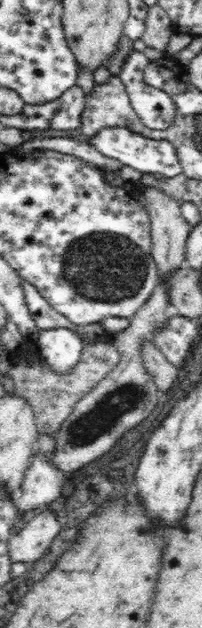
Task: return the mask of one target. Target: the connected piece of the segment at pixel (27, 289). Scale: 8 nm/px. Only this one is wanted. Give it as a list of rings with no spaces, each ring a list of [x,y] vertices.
[[[23,277],[22,290],[24,290],[24,300],[30,310],[34,324],[42,329],[56,329],[56,327],[65,327],[70,331],[80,331],[80,327],[72,323],[65,315],[59,314],[41,295],[35,285],[28,283]]]

